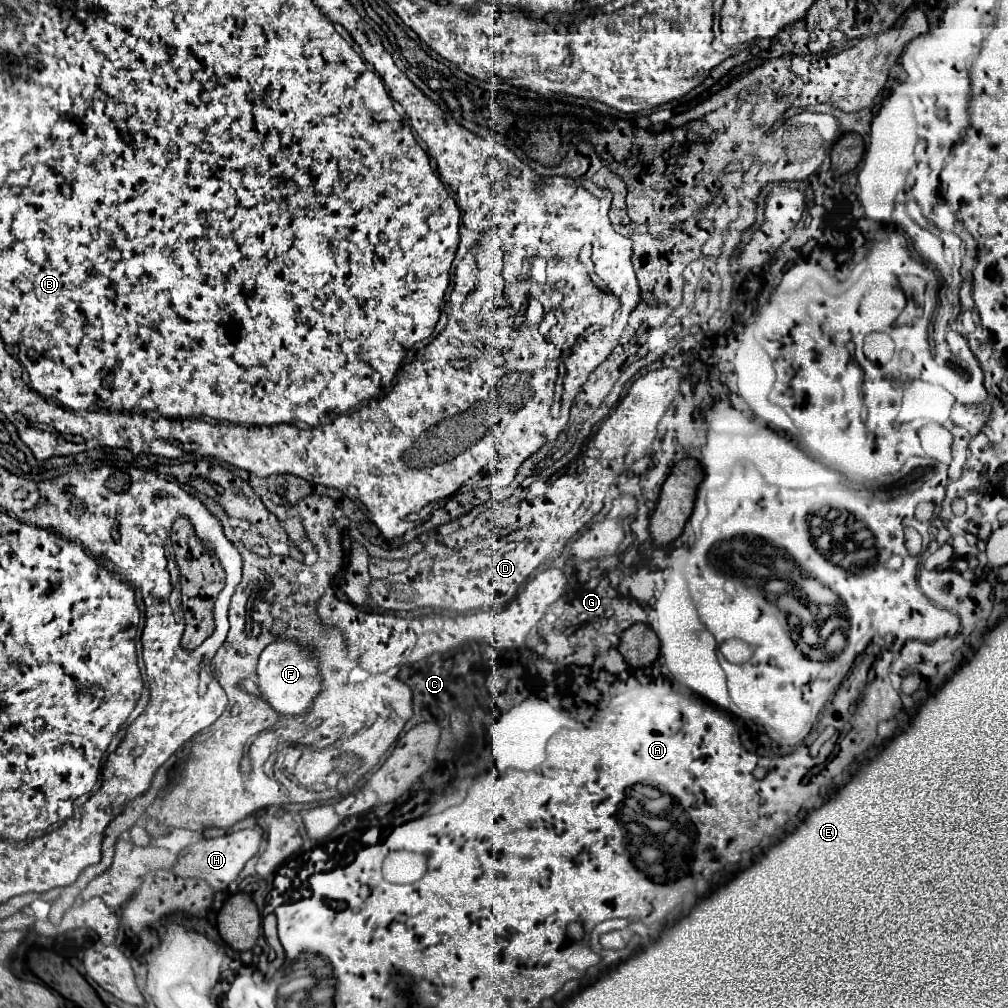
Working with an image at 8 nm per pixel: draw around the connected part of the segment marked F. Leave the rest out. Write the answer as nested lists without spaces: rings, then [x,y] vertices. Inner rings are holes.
[[[280,641],[268,645],[258,661],[256,667],[256,683],[266,697],[266,701],[284,715],[304,715],[310,707],[312,699],[320,693],[320,677],[316,669],[316,659],[312,651],[300,649],[294,641]]]

